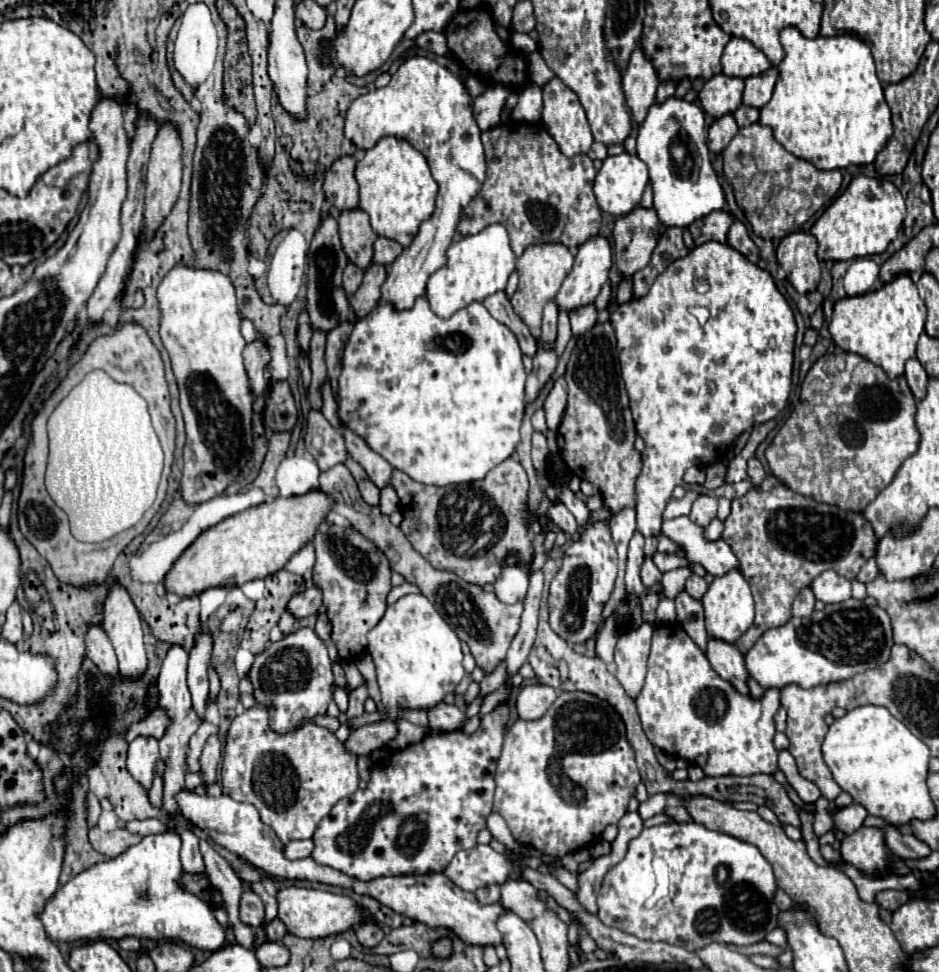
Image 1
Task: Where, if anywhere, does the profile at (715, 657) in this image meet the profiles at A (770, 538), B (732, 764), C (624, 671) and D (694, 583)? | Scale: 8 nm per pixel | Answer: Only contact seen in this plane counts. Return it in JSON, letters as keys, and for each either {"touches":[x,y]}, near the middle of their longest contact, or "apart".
{"A":{"touches":[738,649]},"B":{"touches":[721,676]},"C":"apart","D":"apart"}

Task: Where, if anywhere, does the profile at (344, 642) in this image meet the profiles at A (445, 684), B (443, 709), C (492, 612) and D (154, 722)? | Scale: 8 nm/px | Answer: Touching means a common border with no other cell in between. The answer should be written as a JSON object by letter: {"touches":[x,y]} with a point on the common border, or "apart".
{"A":{"touches":[373,627]},"B":"apart","C":{"touches":[374,545]},"D":"apart"}

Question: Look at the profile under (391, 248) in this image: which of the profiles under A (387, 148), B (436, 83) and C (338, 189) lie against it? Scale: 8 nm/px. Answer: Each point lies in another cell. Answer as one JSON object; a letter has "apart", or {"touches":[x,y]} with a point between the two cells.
{"A":{"touches":[392,239]},"B":{"touches":[397,257]},"C":"apart"}

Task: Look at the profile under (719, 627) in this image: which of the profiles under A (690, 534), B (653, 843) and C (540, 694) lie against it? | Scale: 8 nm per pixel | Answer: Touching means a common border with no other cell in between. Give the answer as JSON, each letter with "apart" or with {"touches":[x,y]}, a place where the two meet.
{"A":{"touches":[726,572]},"B":"apart","C":"apart"}

